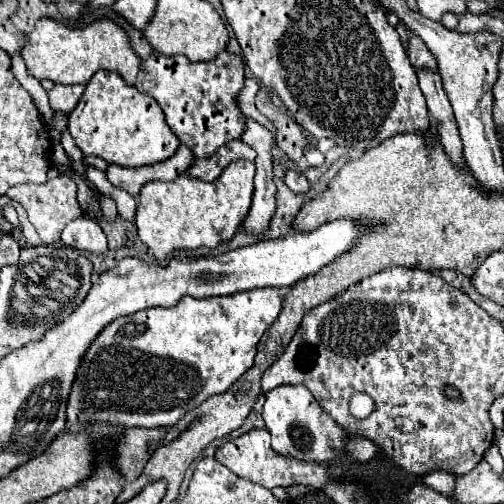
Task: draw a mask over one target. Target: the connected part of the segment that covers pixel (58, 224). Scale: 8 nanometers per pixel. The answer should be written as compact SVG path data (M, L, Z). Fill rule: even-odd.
M57 176L51 178L47 184L37 186L37 184L23 184L23 186L15 186L15 190L7 190L7 196L21 202L29 214L31 224L35 226L37 234L41 236L41 240L45 244L55 244L65 228L67 222L71 222L73 218L77 218L83 210L79 208L77 202L77 184L69 178L69 176Z

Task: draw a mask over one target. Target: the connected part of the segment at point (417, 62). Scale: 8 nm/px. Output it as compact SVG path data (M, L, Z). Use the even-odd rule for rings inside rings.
M415 36L415 38L409 40L407 54L409 54L413 66L423 66L423 68L429 68L429 70L437 70L435 56L427 50L427 46L423 44L423 40L419 36Z

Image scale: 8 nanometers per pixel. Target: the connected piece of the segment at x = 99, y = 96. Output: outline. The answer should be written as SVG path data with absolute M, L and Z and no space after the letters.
M99 70L87 84L77 108L69 114L69 132L85 156L99 156L117 166L147 166L171 158L179 138L165 122L165 114L149 94L129 86L117 72Z

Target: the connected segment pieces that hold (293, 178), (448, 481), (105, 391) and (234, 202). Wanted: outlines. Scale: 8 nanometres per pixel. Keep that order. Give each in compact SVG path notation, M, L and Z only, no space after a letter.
M285 174L285 184L295 192L295 194L309 194L311 190L311 182L303 176L303 174Z
M431 472L431 474L427 474L427 476L423 478L423 482L425 482L427 486L431 486L433 490L437 490L437 492L449 496L449 494L453 492L455 476L447 474L447 472Z
M257 288L213 298L183 296L173 308L151 308L117 318L99 334L83 358L67 404L67 430L75 432L99 422L119 422L125 428L175 426L189 410L201 406L211 396L223 394L253 366L257 342L277 320L281 308L283 292L279 288Z
M233 160L223 174L215 182L203 182L193 176L179 176L175 182L147 182L139 192L139 206L135 212L135 226L141 242L153 252L153 256L163 262L169 252L173 250L193 250L193 248L213 248L219 242L231 240L237 228L243 224L245 216L251 208L251 194L253 194L253 176L255 164L249 160Z

